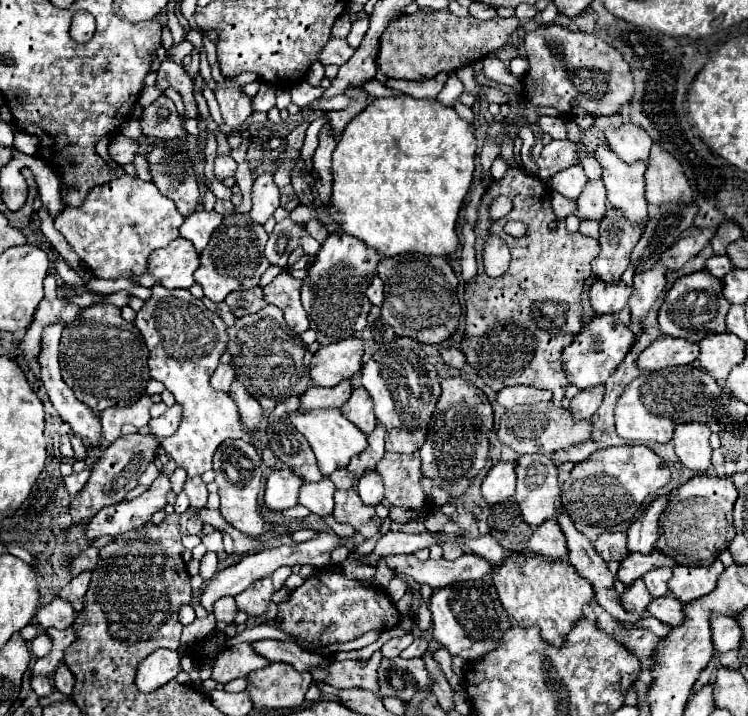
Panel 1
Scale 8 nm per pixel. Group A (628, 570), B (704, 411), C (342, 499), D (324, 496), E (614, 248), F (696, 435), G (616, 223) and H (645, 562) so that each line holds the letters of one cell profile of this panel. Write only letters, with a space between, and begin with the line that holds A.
A H
B
C
D
E G
F

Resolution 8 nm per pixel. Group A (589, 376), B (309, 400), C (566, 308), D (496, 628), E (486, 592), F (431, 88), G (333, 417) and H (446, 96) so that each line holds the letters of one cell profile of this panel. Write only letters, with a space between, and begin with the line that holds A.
A
B
C
D E
F
G
H

